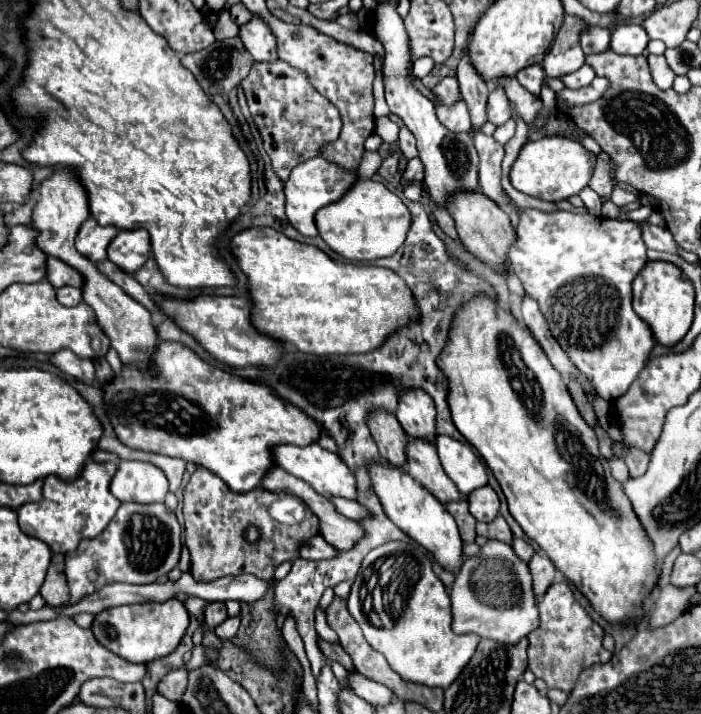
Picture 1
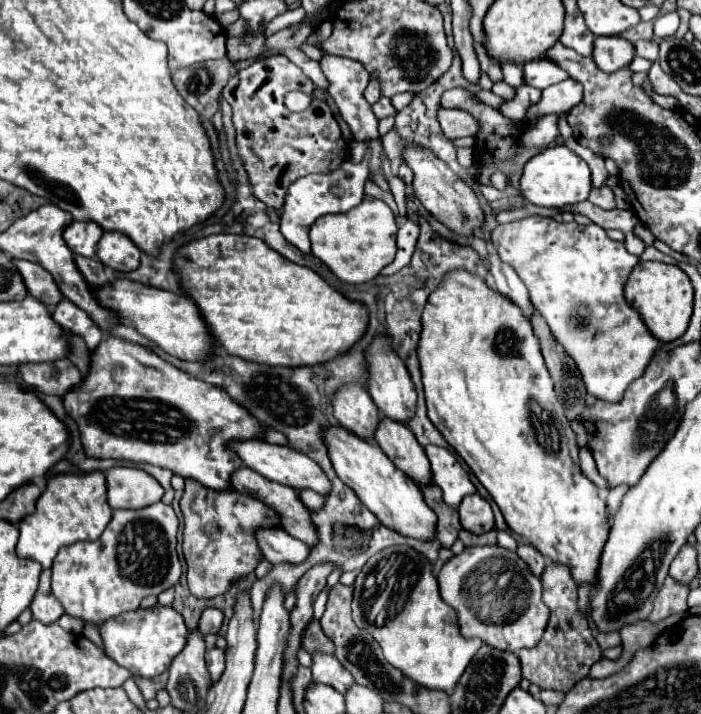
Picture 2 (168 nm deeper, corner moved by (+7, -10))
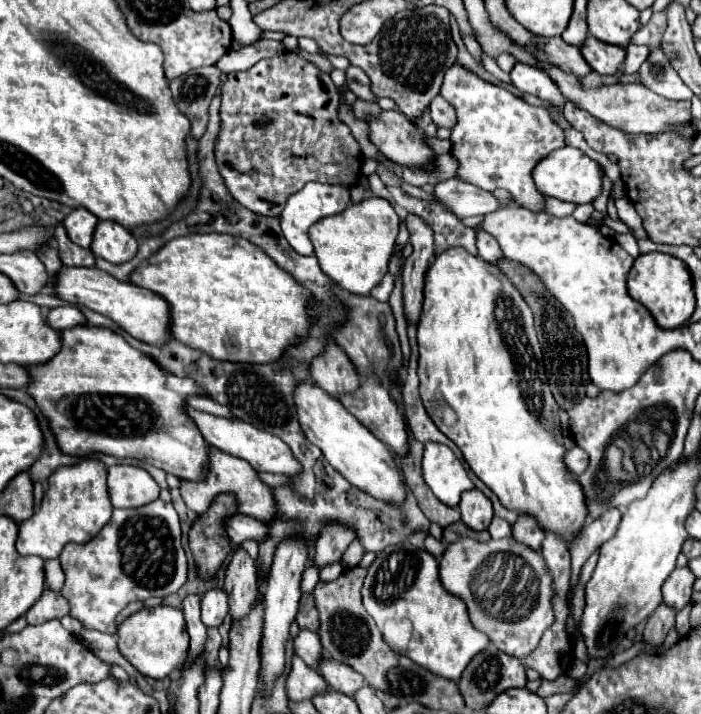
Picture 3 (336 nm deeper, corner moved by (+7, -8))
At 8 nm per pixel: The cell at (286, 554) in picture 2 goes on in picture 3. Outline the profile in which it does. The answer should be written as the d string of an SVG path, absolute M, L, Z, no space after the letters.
M233 514L229 518L225 518L225 532L229 536L229 540L237 546L241 542L245 542L247 538L253 538L257 542L265 540L267 536L267 528L261 520L245 516L245 514Z

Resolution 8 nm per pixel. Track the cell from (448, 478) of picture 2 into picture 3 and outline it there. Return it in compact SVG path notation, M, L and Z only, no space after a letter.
M425 444L423 452L423 478L431 492L449 506L459 504L459 496L465 490L473 490L463 464L455 458L453 450L445 444Z

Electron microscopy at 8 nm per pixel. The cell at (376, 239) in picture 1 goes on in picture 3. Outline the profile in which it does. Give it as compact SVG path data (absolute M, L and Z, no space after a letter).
M367 198L359 204L351 204L345 212L313 224L309 238L315 248L321 270L349 294L369 296L371 290L381 284L387 274L389 256L393 252L397 234L399 234L399 216L385 198Z

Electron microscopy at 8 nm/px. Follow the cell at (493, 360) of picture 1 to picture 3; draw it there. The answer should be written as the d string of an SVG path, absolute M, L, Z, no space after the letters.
M449 248L441 254L437 254L431 262L431 266L427 268L425 274L425 290L423 290L423 312L421 312L421 320L417 326L417 340L419 340L419 380L421 380L421 400L425 410L429 412L429 416L435 420L437 428L449 438L453 440L459 450L463 452L467 464L471 466L471 470L487 484L487 488L491 488L491 492L501 500L501 504L509 510L517 510L521 512L533 512L533 516L537 516L537 520L541 520L541 524L545 524L547 530L555 530L559 534L565 536L565 542L569 542L575 534L575 530L579 530L587 518L587 508L585 508L585 496L581 492L581 486L577 484L577 480L573 476L569 476L569 470L563 464L563 454L565 448L561 444L561 426L559 426L559 416L557 416L557 402L551 396L549 390L549 382L543 370L543 360L541 360L541 348L539 348L539 340L533 328L533 314L531 308L525 304L523 296L517 292L517 288L513 288L513 284L507 280L507 276L493 264L487 264L485 260L481 260L479 256L471 256L465 248Z

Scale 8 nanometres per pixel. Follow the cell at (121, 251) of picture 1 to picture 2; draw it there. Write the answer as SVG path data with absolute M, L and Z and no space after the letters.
M105 232L97 244L97 256L111 270L133 272L139 268L141 250L137 250L129 236L119 232Z

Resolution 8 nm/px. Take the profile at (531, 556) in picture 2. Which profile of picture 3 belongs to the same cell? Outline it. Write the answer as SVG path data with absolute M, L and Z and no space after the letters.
M519 514L517 522L513 524L513 538L529 548L541 548L541 540L545 538L543 526L529 514Z

